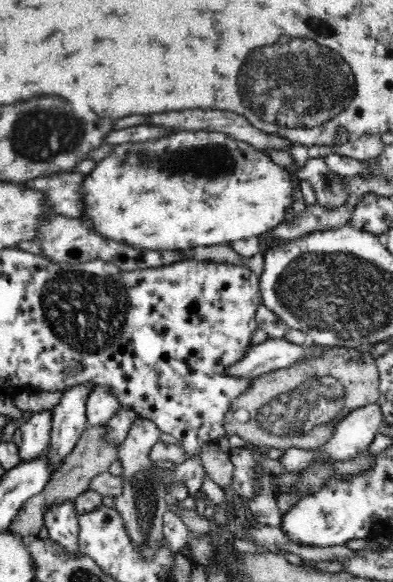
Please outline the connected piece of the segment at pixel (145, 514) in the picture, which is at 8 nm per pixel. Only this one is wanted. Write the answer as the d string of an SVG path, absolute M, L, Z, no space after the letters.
M137 420L131 426L131 434L123 440L121 448L117 450L117 460L121 460L123 466L123 490L121 494L115 496L115 510L119 510L119 514L125 520L125 526L131 534L131 540L139 542L145 546L145 554L151 556L157 550L159 540L163 538L163 514L167 514L167 488L169 486L187 486L189 492L197 492L203 488L205 482L205 466L201 462L201 458L191 458L185 460L181 464L171 464L171 462L153 462L149 458L151 448L159 442L159 426L151 420Z

